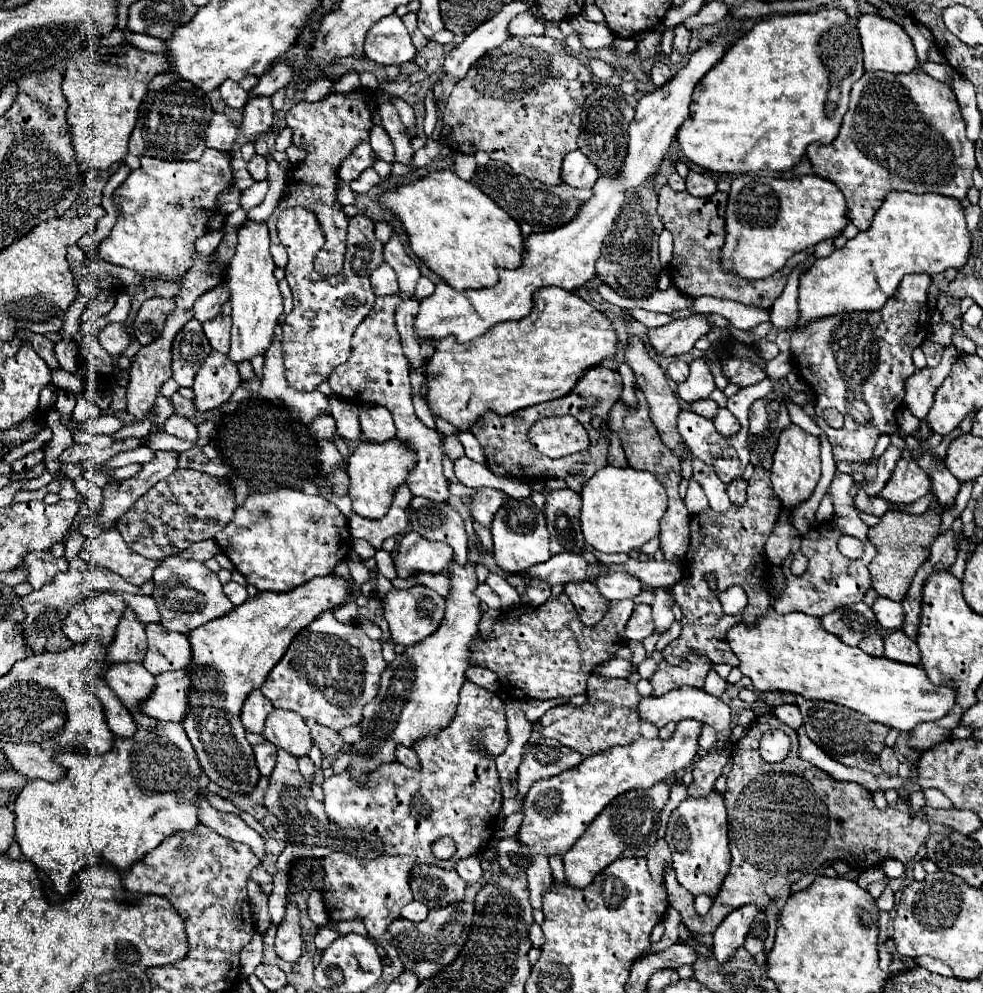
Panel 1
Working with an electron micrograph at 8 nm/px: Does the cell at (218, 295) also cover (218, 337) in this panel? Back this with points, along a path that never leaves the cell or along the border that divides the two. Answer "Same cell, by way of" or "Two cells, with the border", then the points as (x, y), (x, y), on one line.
Two cells, with the border (202, 324), (215, 319), (221, 312), (222, 306), (226, 302), (230, 302)

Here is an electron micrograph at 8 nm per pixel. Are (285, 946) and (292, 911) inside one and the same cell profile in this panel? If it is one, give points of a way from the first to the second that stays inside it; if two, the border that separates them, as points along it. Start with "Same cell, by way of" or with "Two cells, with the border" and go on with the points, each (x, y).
Same cell, by way of (292, 944)

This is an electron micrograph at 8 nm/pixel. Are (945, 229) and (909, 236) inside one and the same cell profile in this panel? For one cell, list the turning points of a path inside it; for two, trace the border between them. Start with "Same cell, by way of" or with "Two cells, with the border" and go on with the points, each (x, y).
Same cell, by way of (934, 234)

